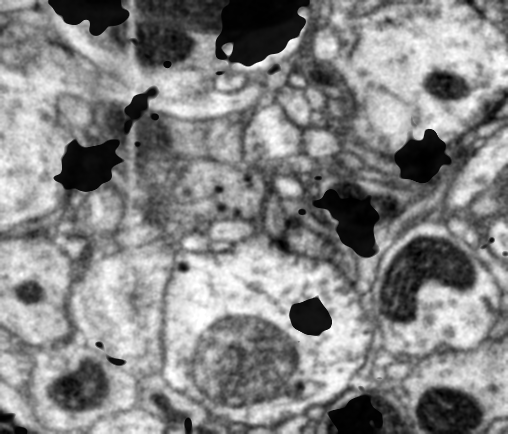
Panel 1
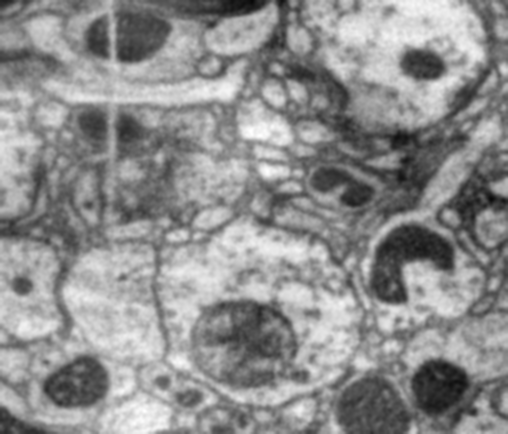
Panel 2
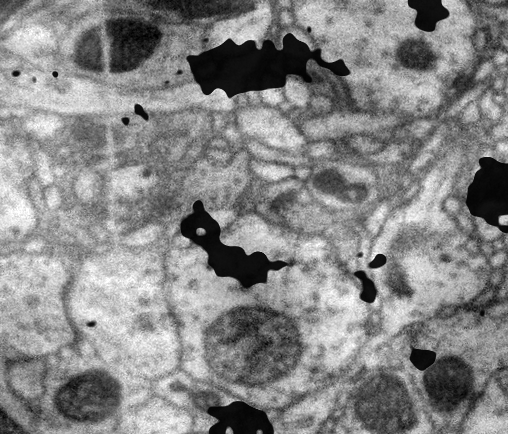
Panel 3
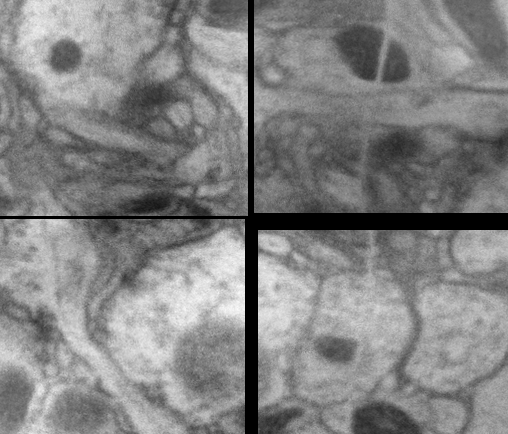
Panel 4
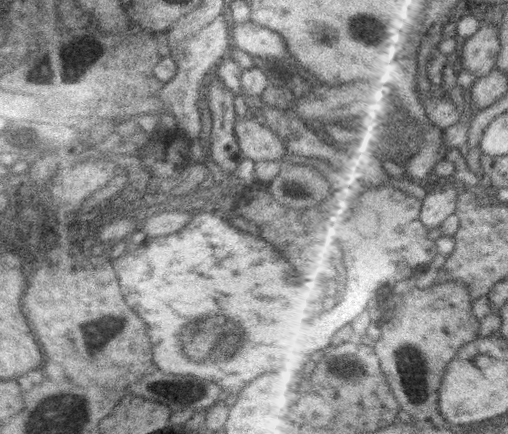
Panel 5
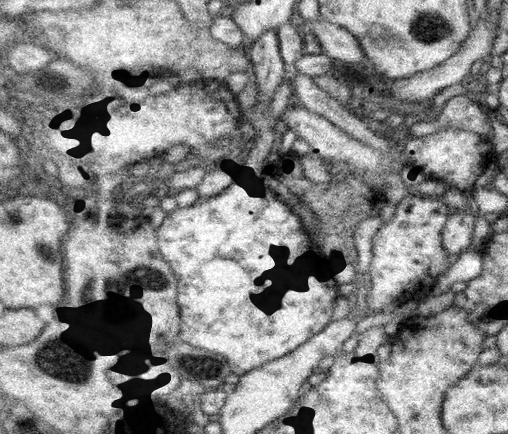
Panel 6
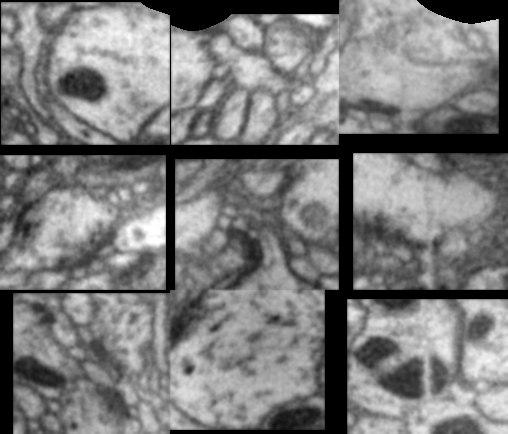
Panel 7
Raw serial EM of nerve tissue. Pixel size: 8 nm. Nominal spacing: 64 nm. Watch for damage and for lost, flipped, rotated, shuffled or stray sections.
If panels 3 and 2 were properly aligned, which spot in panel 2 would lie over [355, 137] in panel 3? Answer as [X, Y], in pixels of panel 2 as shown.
[357, 141]

